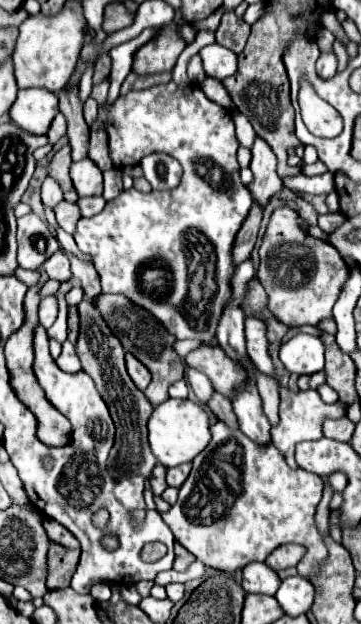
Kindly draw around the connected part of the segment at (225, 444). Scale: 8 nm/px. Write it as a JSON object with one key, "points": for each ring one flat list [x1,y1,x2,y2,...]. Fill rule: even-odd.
{"points":[[217,421,211,427,211,435,213,437,209,445,201,451,201,455,193,459,193,471,179,489,177,503,167,513,163,513,163,521,173,531,175,539,199,561,225,573,243,569,251,561,265,561,267,555,279,545,297,543,307,549,296,566,298,574,311,581,311,575,319,575,321,565,329,557,325,537,315,523,315,509,323,493,323,481,319,475,291,469,281,451,273,447,273,443,261,447,259,443,253,443,249,437,245,437,243,431,231,429,225,423]]}

